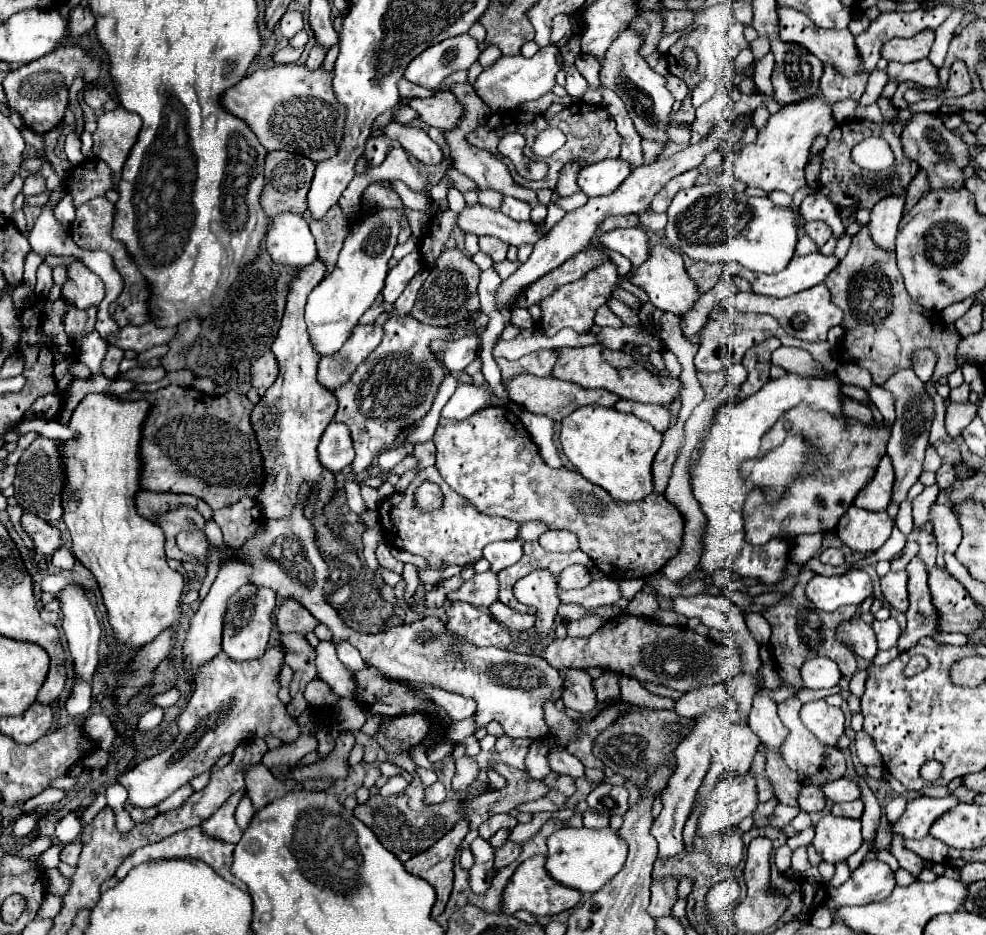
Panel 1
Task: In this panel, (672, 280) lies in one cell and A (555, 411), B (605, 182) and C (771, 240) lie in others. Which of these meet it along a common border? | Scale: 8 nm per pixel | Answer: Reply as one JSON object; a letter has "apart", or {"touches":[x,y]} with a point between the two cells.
{"A":"apart","B":"apart","C":{"touches":[675,249]}}

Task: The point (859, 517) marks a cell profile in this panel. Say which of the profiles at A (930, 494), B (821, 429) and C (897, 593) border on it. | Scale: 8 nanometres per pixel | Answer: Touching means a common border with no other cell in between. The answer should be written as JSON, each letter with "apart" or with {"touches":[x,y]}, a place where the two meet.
{"A":"apart","B":{"touches":[842,517]},"C":"apart"}

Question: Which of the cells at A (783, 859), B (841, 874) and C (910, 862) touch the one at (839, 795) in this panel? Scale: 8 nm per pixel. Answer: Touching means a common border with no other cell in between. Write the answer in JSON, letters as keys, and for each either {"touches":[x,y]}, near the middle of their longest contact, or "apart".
{"A":"apart","B":"apart","C":"apart"}

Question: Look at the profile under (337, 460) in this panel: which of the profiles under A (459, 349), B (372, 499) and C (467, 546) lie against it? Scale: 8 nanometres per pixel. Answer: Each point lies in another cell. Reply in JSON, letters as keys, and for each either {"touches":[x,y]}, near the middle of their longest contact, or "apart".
{"A":"apart","B":"apart","C":"apart"}

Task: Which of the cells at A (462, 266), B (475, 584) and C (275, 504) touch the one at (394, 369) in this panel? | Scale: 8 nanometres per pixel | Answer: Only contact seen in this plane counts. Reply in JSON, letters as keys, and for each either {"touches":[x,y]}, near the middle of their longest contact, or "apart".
{"A":{"touches":[438,325]},"B":"apart","C":{"touches":[337,404]}}

